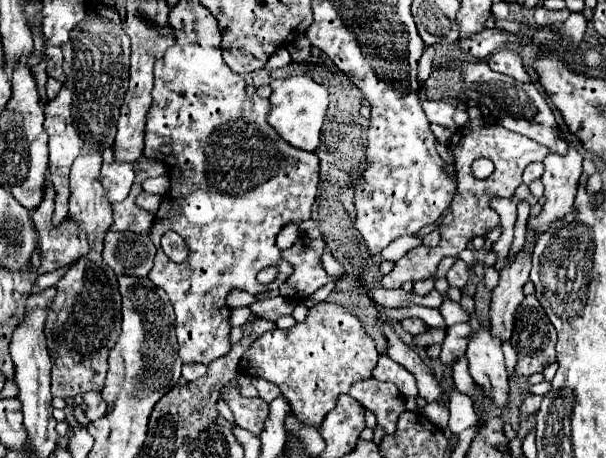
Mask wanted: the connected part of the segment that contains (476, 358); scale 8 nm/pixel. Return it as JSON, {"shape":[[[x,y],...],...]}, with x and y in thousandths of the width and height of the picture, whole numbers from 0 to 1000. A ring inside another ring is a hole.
{"shape":[[[790,714],[784,727],[777,727],[767,779],[774,788],[774,814],[784,836],[804,867],[814,867],[817,880],[830,889],[837,880],[840,828],[830,793],[827,745],[814,736],[807,714]]]}

